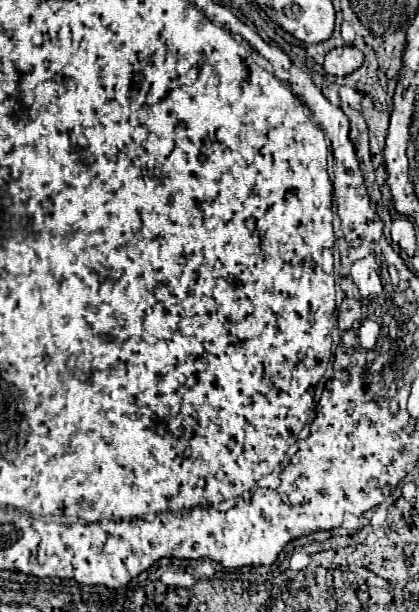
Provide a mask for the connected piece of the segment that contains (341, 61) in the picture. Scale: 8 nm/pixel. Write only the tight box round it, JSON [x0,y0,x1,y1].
[323,45,363,77]

